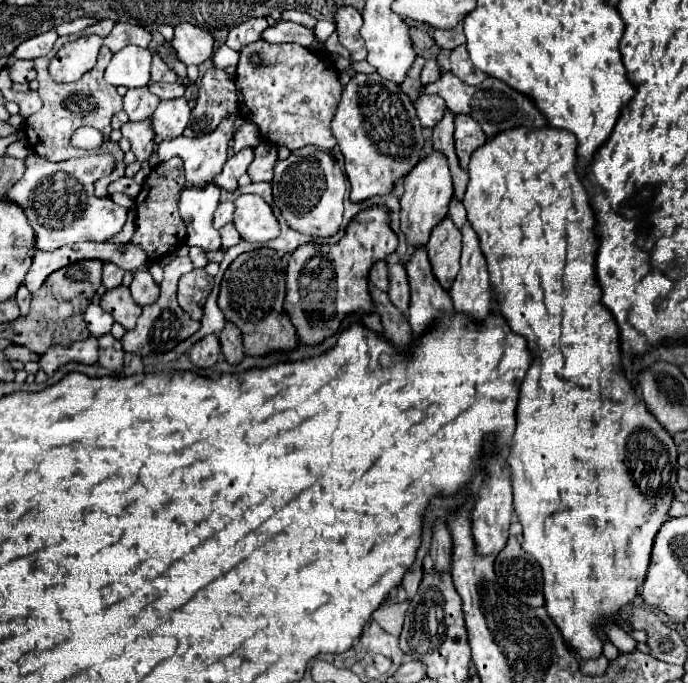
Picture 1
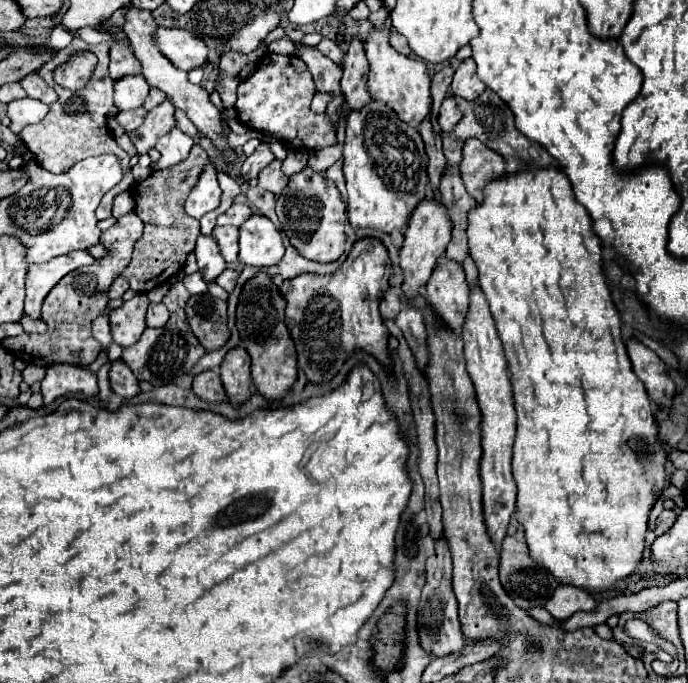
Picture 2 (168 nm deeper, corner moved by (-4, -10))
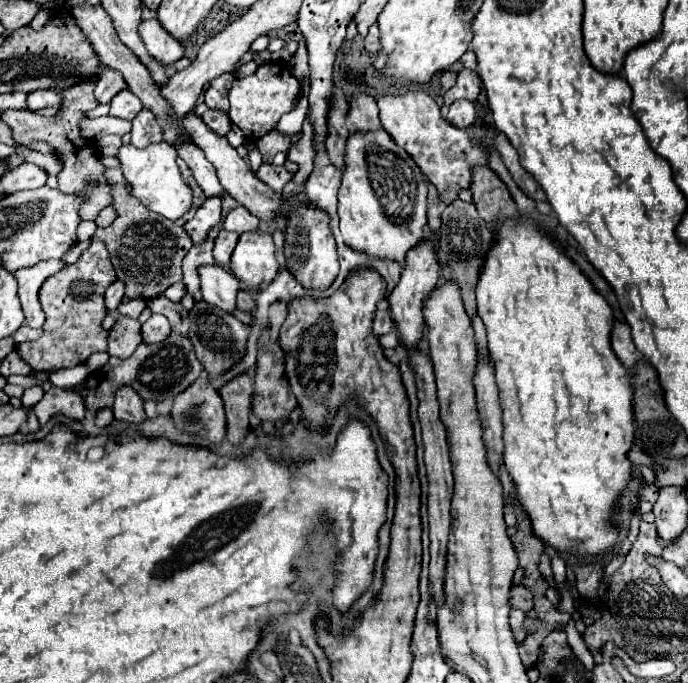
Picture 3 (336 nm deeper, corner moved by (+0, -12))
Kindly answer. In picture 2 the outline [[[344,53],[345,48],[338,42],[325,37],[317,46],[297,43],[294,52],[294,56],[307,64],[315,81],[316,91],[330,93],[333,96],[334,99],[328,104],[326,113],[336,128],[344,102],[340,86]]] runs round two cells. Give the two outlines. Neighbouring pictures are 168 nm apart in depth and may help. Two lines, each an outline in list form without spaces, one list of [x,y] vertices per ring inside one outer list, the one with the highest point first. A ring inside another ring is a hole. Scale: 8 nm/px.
[[[323,37],[319,45],[317,45],[317,49],[319,49],[322,54],[325,54],[327,58],[333,60],[335,64],[342,65],[345,48],[342,48],[338,42]]]
[[[297,43],[294,56],[307,64],[309,72],[315,81],[316,91],[330,93],[333,100],[328,104],[326,113],[333,121],[334,127],[338,126],[341,106],[344,102],[340,81],[342,78],[342,65],[335,64],[333,60],[322,54],[317,46]]]

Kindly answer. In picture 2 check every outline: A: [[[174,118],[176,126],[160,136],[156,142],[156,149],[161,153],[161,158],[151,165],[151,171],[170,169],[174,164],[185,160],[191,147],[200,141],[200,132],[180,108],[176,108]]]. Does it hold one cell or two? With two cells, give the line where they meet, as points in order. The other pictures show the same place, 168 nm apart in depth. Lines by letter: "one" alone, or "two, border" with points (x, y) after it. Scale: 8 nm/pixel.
A: two, border (176, 124), (186, 133), (195, 143)

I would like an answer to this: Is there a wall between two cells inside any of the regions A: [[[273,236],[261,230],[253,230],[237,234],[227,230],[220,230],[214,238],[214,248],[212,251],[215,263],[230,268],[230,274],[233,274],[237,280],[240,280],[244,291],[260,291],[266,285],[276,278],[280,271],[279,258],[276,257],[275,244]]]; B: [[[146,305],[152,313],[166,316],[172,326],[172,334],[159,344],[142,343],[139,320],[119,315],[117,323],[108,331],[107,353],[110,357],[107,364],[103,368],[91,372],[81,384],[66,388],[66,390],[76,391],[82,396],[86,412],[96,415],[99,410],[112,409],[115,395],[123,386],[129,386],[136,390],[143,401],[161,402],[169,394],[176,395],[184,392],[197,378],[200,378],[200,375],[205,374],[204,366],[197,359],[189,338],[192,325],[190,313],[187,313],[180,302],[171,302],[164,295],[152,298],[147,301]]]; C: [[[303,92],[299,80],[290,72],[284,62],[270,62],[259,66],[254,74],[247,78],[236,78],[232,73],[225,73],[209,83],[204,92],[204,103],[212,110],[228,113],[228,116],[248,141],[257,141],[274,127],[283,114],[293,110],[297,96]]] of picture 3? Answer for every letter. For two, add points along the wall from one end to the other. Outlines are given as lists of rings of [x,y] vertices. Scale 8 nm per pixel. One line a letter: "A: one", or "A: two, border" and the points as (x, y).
A: two, border (240, 235), (232, 249), (229, 265)
B: two, border (142, 343), (128, 357), (110, 357)
C: two, border (236, 78), (227, 93), (229, 102), (228, 112)

